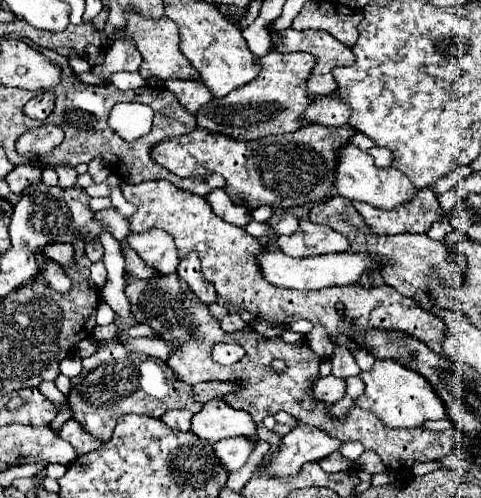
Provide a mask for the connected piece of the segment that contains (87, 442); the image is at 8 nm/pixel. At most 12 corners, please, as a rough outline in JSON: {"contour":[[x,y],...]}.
{"contour":[[68,420],[58,436],[70,442],[78,456],[98,450],[102,440]]}

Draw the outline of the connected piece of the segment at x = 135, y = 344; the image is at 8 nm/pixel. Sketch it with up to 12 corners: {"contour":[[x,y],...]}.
{"contour":[[132,338],[130,352],[166,360],[172,346],[158,338]]}

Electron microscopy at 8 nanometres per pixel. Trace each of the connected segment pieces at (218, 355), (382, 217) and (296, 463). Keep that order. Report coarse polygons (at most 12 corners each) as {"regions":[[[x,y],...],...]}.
{"regions":[[[218,344],[212,358],[220,364],[234,364],[242,356],[242,346]],[[430,188],[394,210],[354,202],[376,234],[428,232],[448,222]],[[298,424],[262,462],[274,476],[294,476],[342,446],[316,426]]]}

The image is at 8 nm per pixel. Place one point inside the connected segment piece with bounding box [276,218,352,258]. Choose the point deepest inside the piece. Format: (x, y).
(310, 239)

